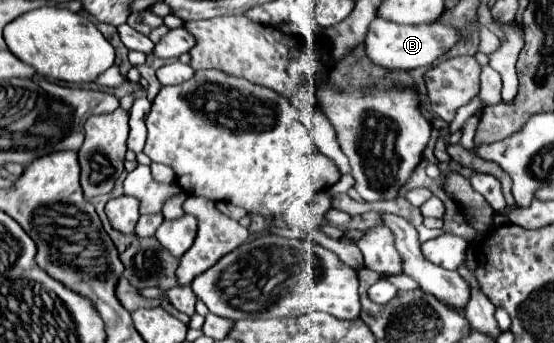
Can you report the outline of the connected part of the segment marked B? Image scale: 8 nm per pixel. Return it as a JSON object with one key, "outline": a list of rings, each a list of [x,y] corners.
{"outline":[[[375,19],[367,33],[367,57],[385,69],[415,69],[423,65],[431,65],[437,61],[445,51],[449,51],[453,45],[457,45],[463,39],[463,33],[453,25],[443,25],[439,21],[435,23],[423,23],[423,25],[401,25],[385,19]]]}

